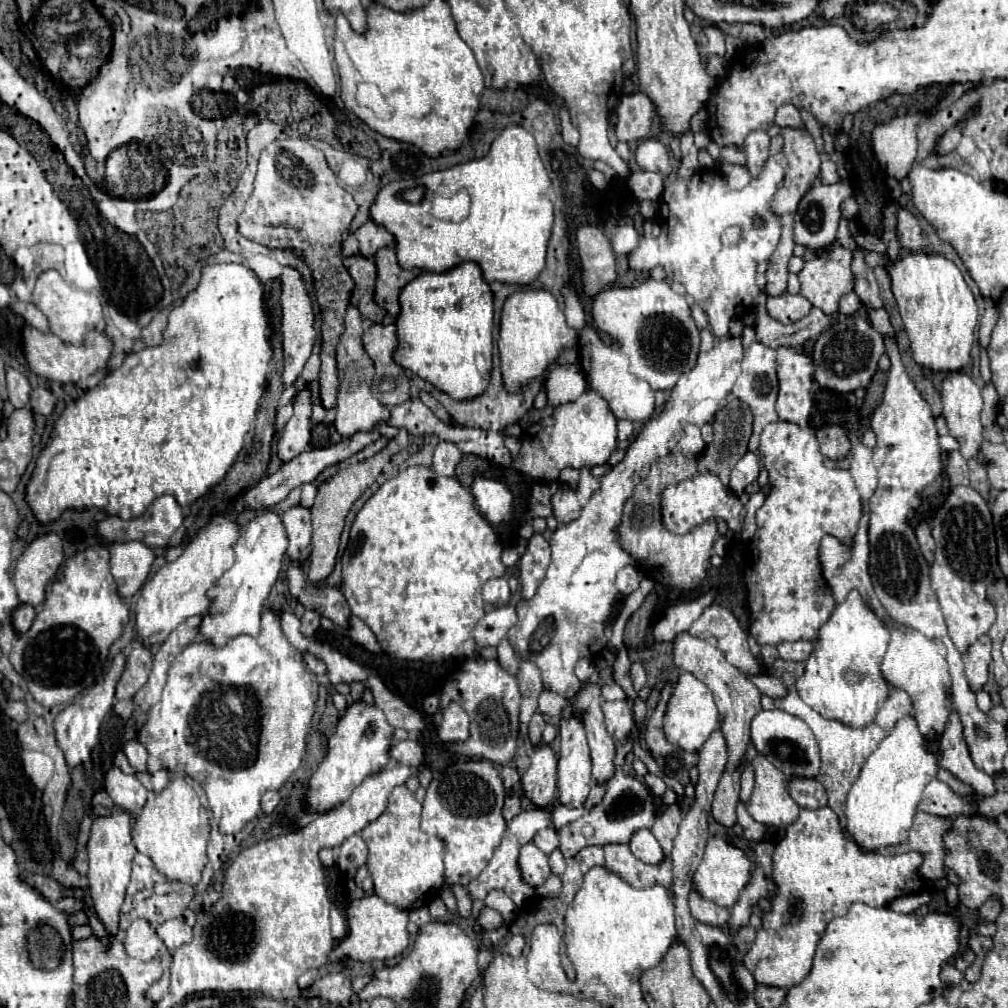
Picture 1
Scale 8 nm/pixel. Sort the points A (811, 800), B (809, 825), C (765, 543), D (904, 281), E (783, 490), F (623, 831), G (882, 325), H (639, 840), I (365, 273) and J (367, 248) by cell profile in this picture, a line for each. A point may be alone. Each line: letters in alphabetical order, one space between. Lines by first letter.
A
B
C E
D
F
G
H
I
J

